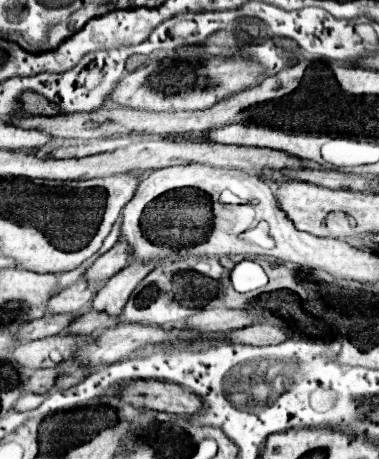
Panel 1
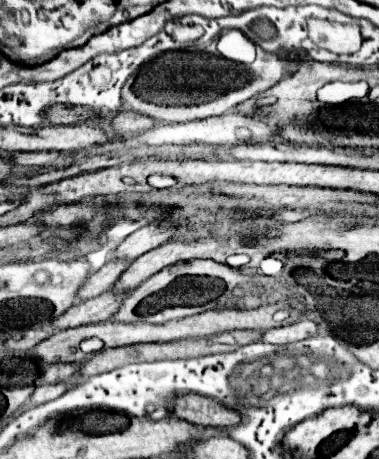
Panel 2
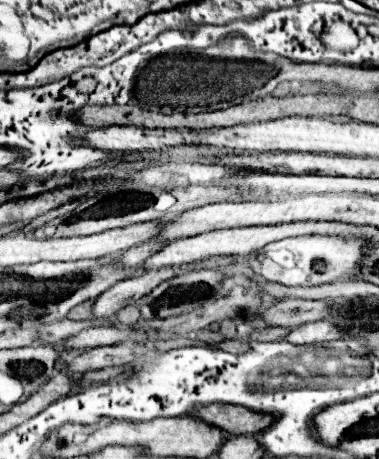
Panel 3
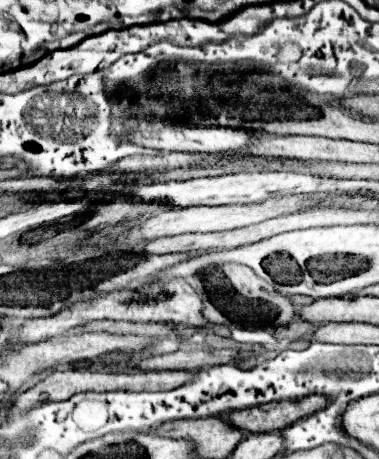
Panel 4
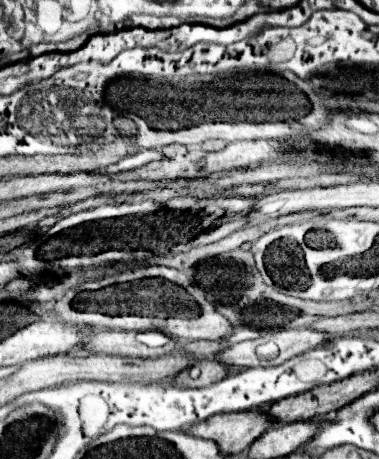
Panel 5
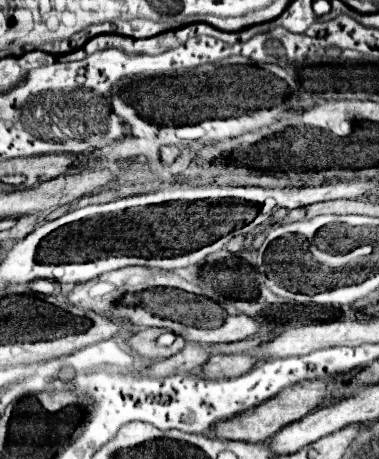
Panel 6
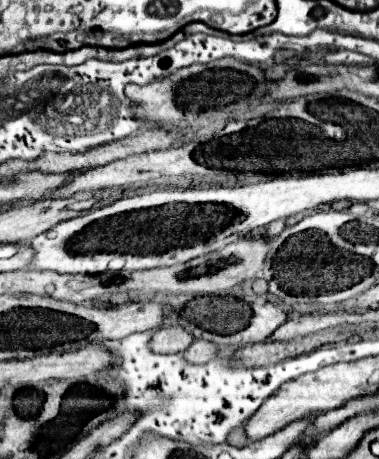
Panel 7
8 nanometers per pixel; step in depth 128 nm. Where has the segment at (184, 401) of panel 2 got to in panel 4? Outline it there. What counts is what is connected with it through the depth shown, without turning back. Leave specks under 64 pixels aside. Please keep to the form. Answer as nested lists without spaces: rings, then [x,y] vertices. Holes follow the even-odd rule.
[[[310,394],[300,400],[282,400],[260,404],[254,408],[234,410],[228,414],[230,424],[244,432],[274,432],[282,430],[322,408],[328,406],[328,398],[324,394]]]

